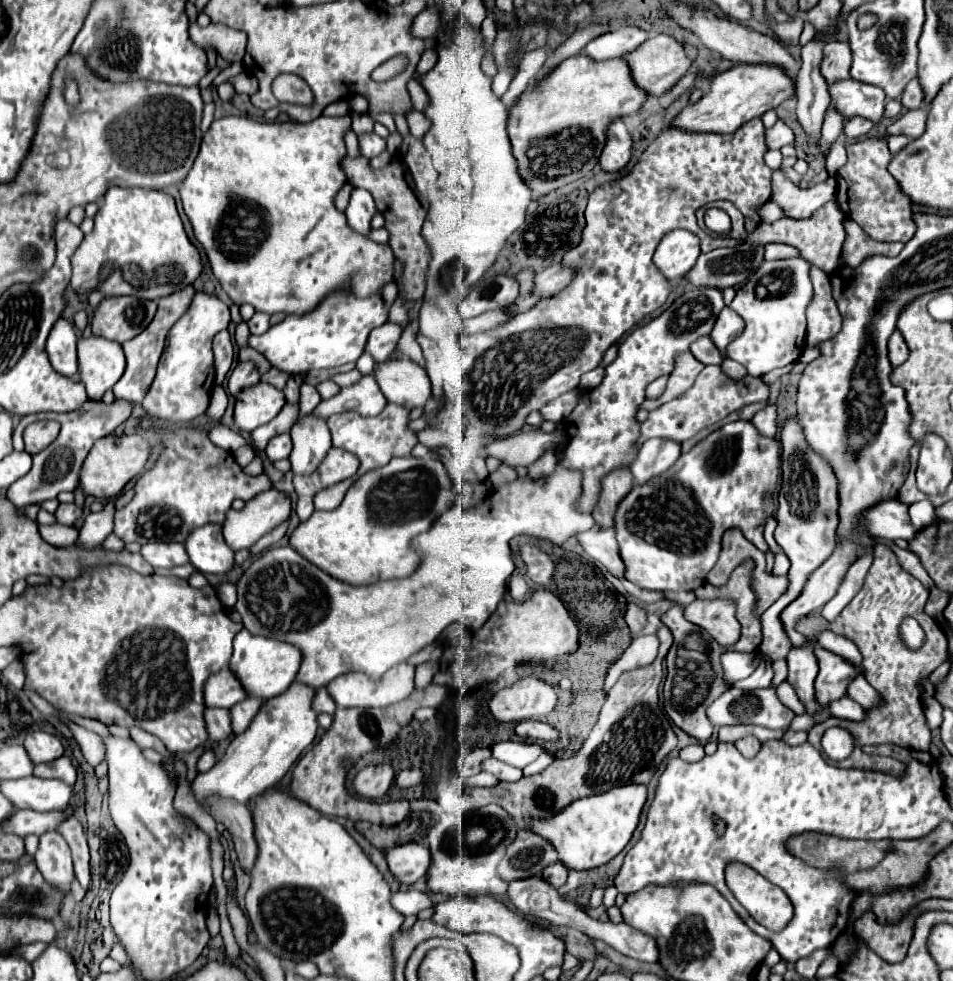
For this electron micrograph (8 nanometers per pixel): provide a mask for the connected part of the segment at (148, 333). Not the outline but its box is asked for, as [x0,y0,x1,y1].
[113,287,195,403]

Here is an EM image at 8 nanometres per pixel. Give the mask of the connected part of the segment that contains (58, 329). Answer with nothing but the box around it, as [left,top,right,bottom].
[47,319,77,377]

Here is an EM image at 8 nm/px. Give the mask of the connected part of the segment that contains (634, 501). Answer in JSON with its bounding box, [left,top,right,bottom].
[615,421,781,591]

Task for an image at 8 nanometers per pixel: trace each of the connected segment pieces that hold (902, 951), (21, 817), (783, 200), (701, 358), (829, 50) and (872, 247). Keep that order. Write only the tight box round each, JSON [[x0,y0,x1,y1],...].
[[853,909,919,963],[4,809,69,837],[771,171,837,219],[691,337,723,365],[819,43,851,85],[843,219,904,269]]

